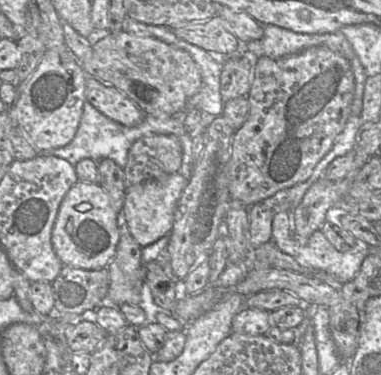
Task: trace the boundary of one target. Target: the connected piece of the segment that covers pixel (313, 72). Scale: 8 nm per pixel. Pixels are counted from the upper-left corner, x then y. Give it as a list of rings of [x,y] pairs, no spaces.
[[[311,47],[280,59],[258,58],[247,94],[249,114],[231,142],[227,166],[231,201],[251,207],[282,190],[305,182],[345,128],[350,116],[353,94],[354,76],[349,62],[326,47]]]

